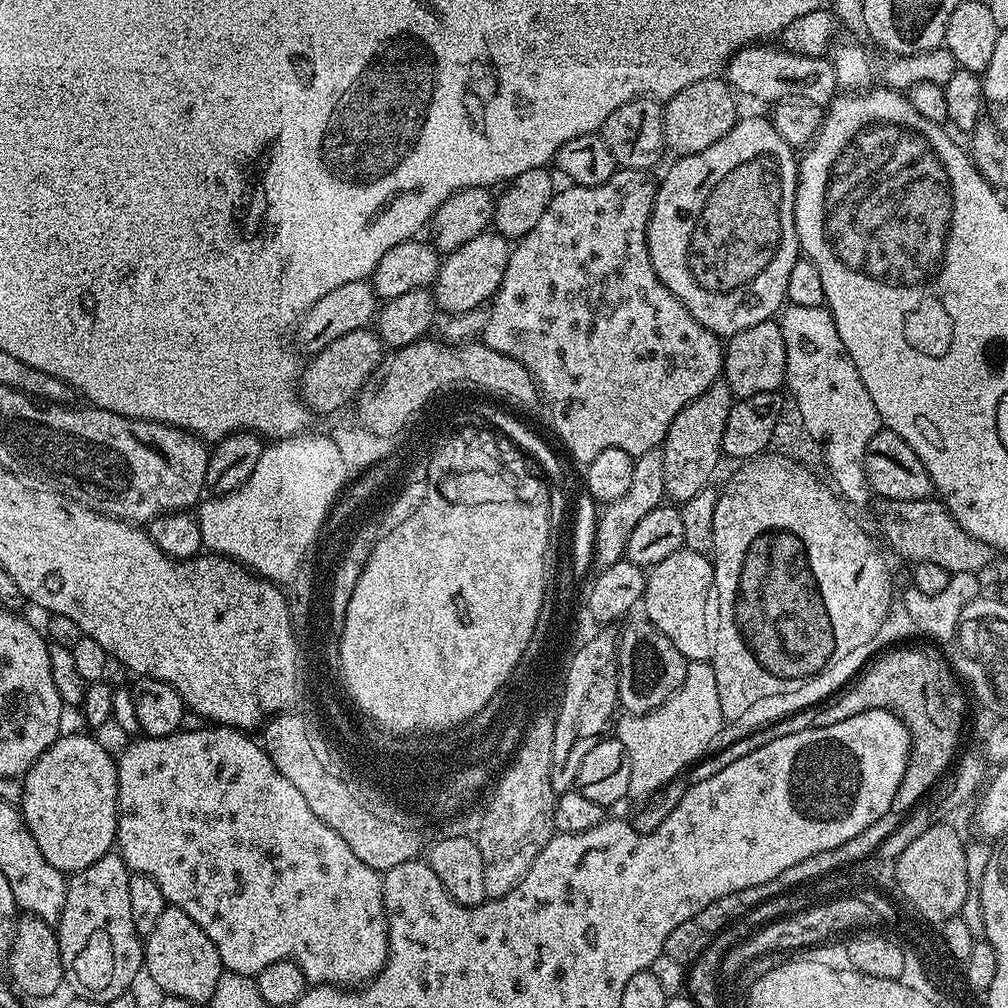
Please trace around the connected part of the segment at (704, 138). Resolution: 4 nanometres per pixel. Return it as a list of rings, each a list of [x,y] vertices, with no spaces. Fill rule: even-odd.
[[[711,76],[702,82],[694,82],[694,86],[686,86],[686,90],[678,90],[678,94],[667,97],[663,105],[665,145],[680,156],[689,156],[706,150],[706,146],[714,146],[718,138],[736,125],[736,100],[738,96],[732,85],[720,76]]]

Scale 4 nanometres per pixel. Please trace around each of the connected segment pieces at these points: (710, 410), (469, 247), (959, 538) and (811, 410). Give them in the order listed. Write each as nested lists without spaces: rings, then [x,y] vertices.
[[[721,378],[698,394],[698,398],[694,398],[694,402],[681,410],[674,422],[670,422],[670,430],[662,445],[662,467],[666,469],[664,494],[669,501],[682,506],[694,498],[698,490],[713,483],[712,475],[722,461],[722,434],[726,430],[726,418],[730,418],[733,403],[730,386]]]
[[[489,230],[478,234],[478,238],[470,238],[466,246],[458,246],[458,250],[447,253],[441,259],[440,272],[434,285],[437,309],[444,314],[455,314],[487,305],[495,296],[498,286],[502,286],[502,274],[506,274],[506,262],[512,249],[508,237]]]
[[[936,498],[929,499],[906,499],[892,500],[887,503],[888,507],[882,514],[882,530],[891,548],[909,563],[920,563],[922,561],[936,561],[950,573],[981,573],[994,557],[994,550],[988,543],[974,539],[965,531],[957,519],[943,501]]]
[[[788,304],[779,313],[778,323],[786,342],[786,388],[796,399],[793,400],[794,406],[801,412],[807,430],[823,447],[822,464],[824,468],[828,467],[835,489],[849,505],[864,504],[870,497],[868,472],[864,468],[866,450],[870,438],[874,438],[874,434],[882,428],[878,409],[870,394],[866,394],[866,386],[854,362],[848,357],[846,346],[842,346],[842,338],[838,338],[838,326],[834,326],[834,318],[827,307]]]

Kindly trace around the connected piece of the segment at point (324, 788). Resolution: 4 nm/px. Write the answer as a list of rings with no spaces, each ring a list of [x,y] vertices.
[[[290,710],[271,717],[263,725],[262,731],[263,746],[274,766],[278,766],[278,770],[290,778],[291,784],[302,793],[302,798],[306,798],[310,810],[314,810],[314,814],[318,814],[318,818],[322,818],[322,822],[326,822],[326,826],[330,826],[330,830],[334,830],[334,834],[338,834],[338,838],[342,838],[342,842],[346,842],[346,846],[350,846],[350,850],[354,850],[354,854],[358,854],[366,866],[383,874],[421,855],[420,836],[414,829],[404,829],[402,825],[395,824],[395,819],[375,817],[370,811],[360,809],[349,799],[348,792],[327,776],[320,768],[319,761],[312,756],[303,721],[297,720]]]

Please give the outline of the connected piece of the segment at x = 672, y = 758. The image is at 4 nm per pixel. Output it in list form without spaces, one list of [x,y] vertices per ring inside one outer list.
[[[693,660],[688,665],[682,686],[678,686],[678,690],[674,690],[666,702],[637,716],[621,715],[615,721],[615,739],[626,746],[626,754],[630,758],[628,796],[647,798],[692,768],[709,751],[724,725],[722,702],[718,702],[718,682],[714,678],[711,663],[707,660]]]

